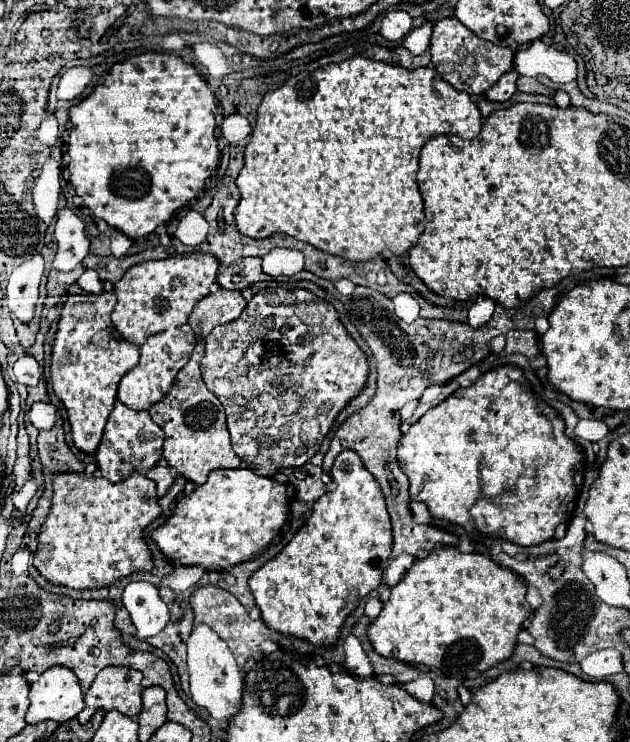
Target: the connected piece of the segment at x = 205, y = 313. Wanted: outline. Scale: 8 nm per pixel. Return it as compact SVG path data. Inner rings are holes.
M219 288L217 292L211 292L203 300L199 300L197 308L193 308L189 316L189 324L197 338L205 338L217 324L225 324L239 318L245 306L247 302L241 292Z

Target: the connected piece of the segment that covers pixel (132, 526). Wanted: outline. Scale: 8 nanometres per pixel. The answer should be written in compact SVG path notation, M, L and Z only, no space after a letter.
M77 472L53 476L53 502L41 526L33 566L53 584L69 588L101 588L131 572L151 570L151 554L143 540L143 528L161 514L155 482L133 472L125 480L111 482Z

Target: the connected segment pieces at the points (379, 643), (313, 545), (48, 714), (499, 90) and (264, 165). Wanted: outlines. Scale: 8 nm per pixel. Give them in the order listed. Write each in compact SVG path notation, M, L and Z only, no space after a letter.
M443 546L429 552L427 558L415 560L405 576L391 586L389 600L383 602L379 616L369 624L367 636L373 648L387 658L397 658L407 664L423 664L441 670L443 674L465 676L473 668L473 674L481 674L493 664L511 656L515 648L517 632L529 618L531 606L525 600L527 586L511 570L495 564L483 554L463 554L455 546Z
M341 450L331 468L333 490L315 500L305 524L297 530L293 540L249 578L249 588L261 610L265 624L277 632L305 638L315 646L335 644L345 618L357 608L359 598L375 590L391 556L391 522L387 514L385 496L369 470L361 464L355 450Z
M53 666L45 670L29 690L29 710L27 724L37 724L41 720L67 722L75 718L83 708L83 692L79 678L65 666Z
M515 70L507 72L497 84L493 84L493 88L489 88L489 92L485 96L489 100L493 100L493 102L509 100L515 94L515 90L517 90L517 78L519 78L519 74Z
M353 56L349 60L343 60L339 64L327 64L315 72L299 72L297 76L289 78L283 86L279 86L273 92L267 92L259 104L257 112L257 122L251 132L251 140L245 148L245 162L243 168L235 180L241 200L239 206L235 208L235 222L237 230L245 236L251 238L267 238L271 234L283 232L289 234L301 242L307 242L327 254L337 254L347 260L359 262L359 260L371 260L383 250L391 250L393 254L401 256L407 252L415 242L417 236L425 228L425 216L423 216L423 198L419 194L419 186L415 182L415 174L419 170L419 150L421 146L439 134L457 134L461 138L475 138L479 136L483 118L477 108L477 104L471 100L469 94L455 90L451 84L447 84L435 68L417 68L417 70L407 70L403 66L391 66L385 62L369 60L363 56Z

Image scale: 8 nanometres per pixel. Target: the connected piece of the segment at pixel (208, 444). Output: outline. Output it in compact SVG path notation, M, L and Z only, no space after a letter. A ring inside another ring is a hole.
M197 342L189 362L179 370L173 386L165 394L165 400L159 400L149 408L151 418L165 432L163 458L167 460L169 466L177 468L181 476L185 476L195 484L205 484L207 474L215 468L239 468L241 464L239 456L231 448L225 424L225 408L201 378L199 364L203 354L205 344Z

